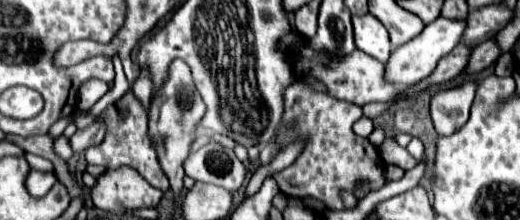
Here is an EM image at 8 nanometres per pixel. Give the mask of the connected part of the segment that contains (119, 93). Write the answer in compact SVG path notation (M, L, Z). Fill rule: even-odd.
M115 55L112 59L114 69L115 69L115 79L113 82L113 86L111 89L88 111L84 113L88 113L97 117L101 114L101 112L106 109L110 104L115 104L118 100L120 100L125 93L128 91L128 81L123 71L123 66L120 58Z

